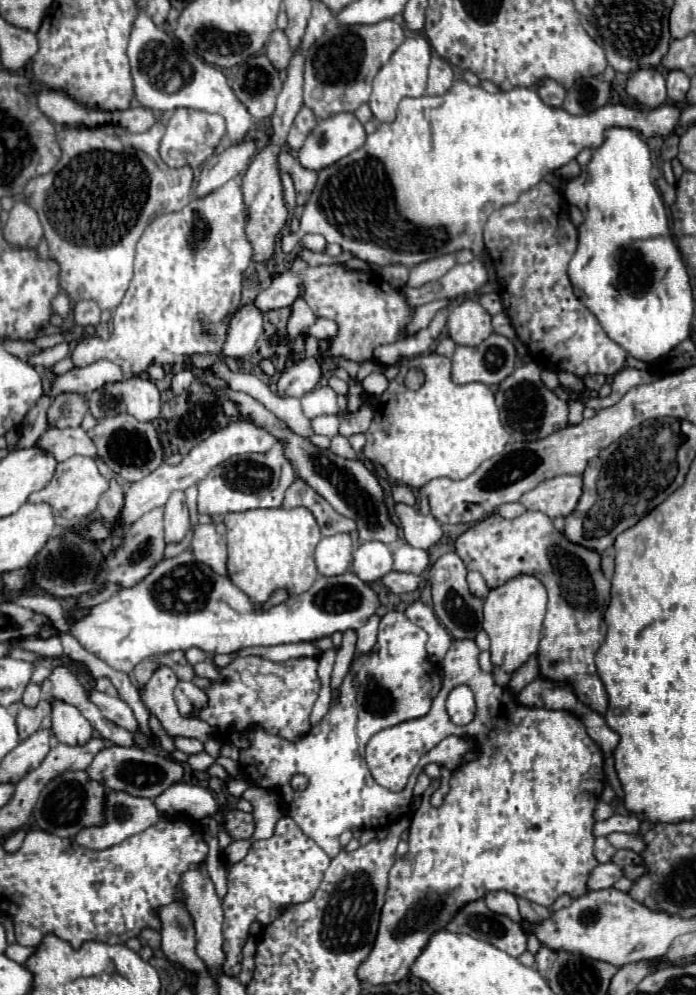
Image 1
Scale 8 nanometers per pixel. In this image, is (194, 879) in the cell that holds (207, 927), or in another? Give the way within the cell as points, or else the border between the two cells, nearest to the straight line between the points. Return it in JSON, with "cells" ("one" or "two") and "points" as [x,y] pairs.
{"cells":"one","points":[[202,903]]}

